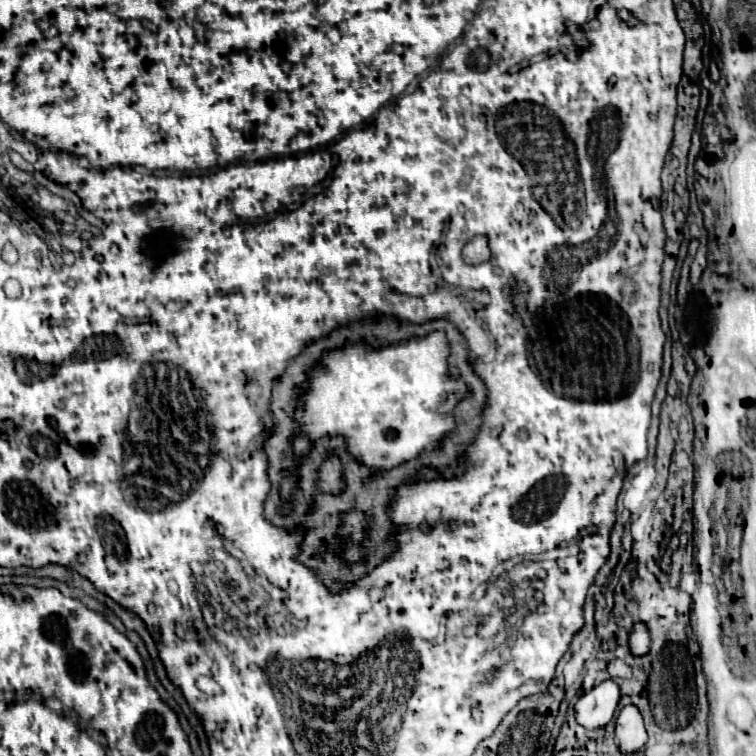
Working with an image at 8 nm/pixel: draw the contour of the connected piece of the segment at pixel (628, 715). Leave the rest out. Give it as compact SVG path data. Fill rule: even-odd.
M626 705L620 711L616 719L616 741L618 741L618 749L624 755L634 755L644 749L648 741L648 733L644 729L644 721L638 707Z

